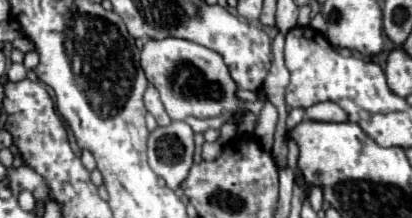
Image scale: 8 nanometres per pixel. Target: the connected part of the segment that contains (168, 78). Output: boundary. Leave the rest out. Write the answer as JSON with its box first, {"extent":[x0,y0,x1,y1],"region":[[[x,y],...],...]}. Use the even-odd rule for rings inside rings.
{"extent":[141,38,257,134],"region":[[[165,38],[165,40],[147,40],[141,50],[141,68],[147,76],[147,82],[155,86],[155,90],[161,96],[161,102],[169,114],[171,120],[185,120],[187,116],[193,118],[217,118],[223,116],[225,122],[239,114],[237,130],[241,134],[253,134],[253,128],[257,124],[257,116],[249,110],[239,112],[241,100],[237,98],[237,84],[229,76],[229,70],[223,62],[223,58],[195,42],[181,40],[181,38]],[[181,66],[191,66],[193,72],[189,72],[187,84],[177,86],[177,78],[181,72]]]}

